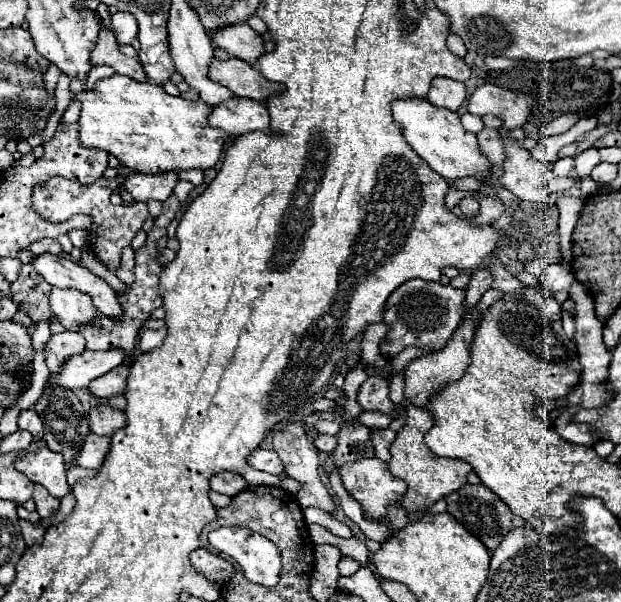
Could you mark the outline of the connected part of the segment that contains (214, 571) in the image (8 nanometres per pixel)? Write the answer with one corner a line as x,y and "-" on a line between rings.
195,549
189,555
189,561
191,561
193,569
203,573
213,583
227,581
233,575
233,565
229,561
225,561
223,557
217,557
217,555
209,553
207,549

